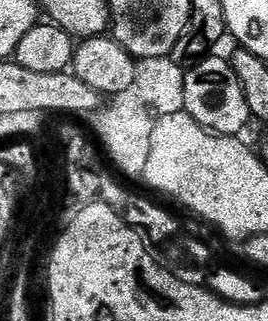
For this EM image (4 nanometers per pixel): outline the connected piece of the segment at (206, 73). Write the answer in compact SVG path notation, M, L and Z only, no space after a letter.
M205 56L185 73L182 110L205 130L229 136L243 135L243 130L252 118L250 108L246 104L246 92L242 92L242 84L234 72L231 61L219 56Z

